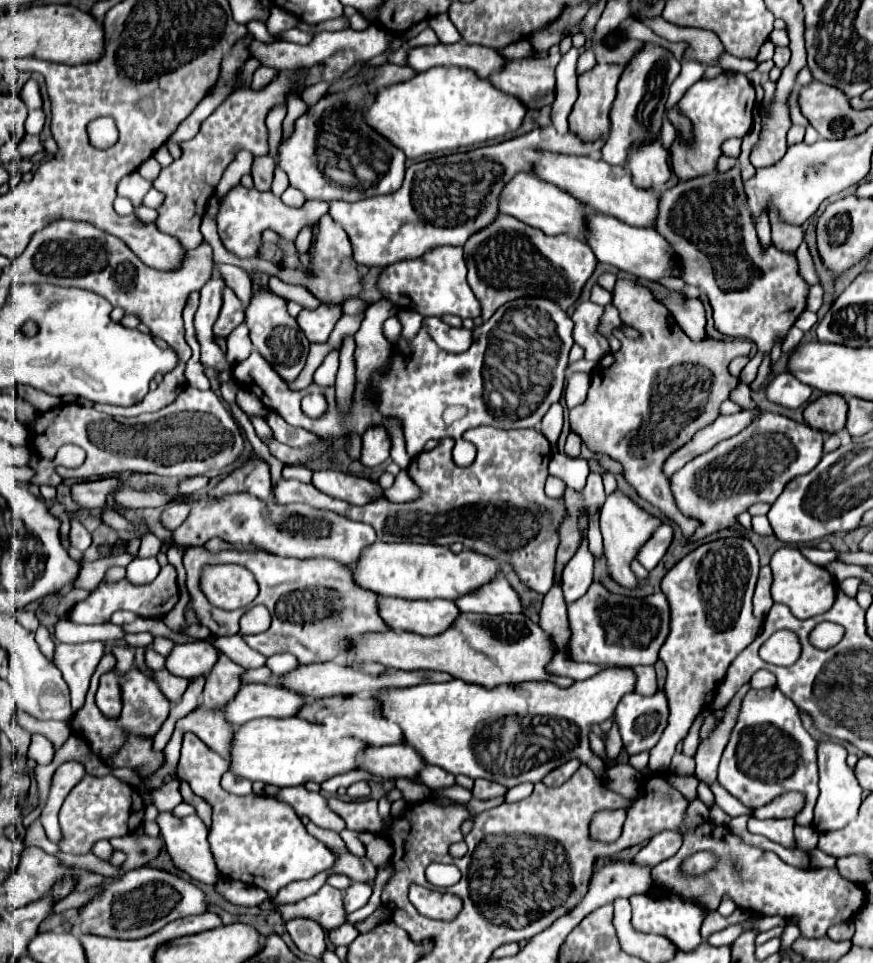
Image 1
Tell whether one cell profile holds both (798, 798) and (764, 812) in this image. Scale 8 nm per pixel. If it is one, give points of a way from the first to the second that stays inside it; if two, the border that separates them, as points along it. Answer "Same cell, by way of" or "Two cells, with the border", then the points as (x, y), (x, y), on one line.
Same cell, by way of (781, 804)

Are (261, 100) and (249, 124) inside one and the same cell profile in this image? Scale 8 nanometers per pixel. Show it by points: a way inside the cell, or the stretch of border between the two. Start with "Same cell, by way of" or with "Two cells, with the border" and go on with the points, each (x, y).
Same cell, by way of (250, 112)

